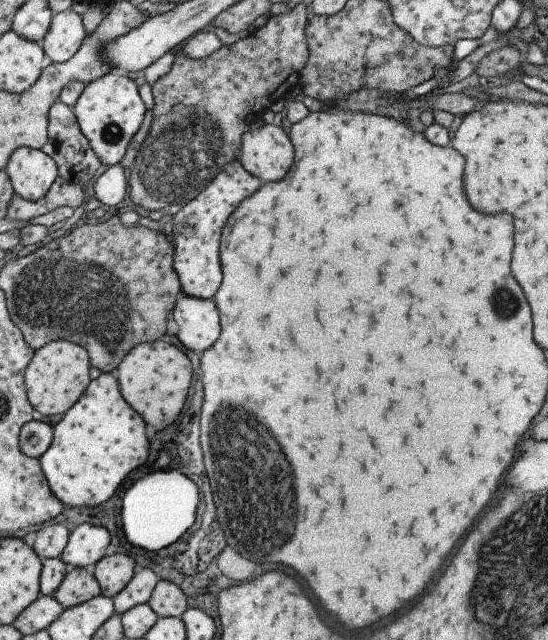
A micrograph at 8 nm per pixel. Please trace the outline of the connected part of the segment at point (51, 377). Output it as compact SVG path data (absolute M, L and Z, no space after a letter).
M51 340L33 352L33 357L23 372L27 399L33 409L47 417L64 414L90 382L87 352L84 347L69 340Z

